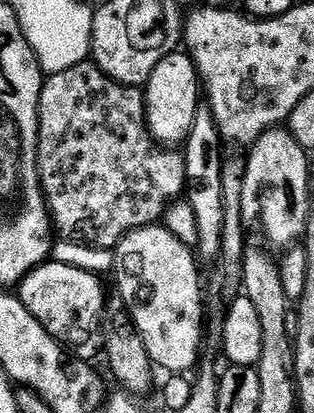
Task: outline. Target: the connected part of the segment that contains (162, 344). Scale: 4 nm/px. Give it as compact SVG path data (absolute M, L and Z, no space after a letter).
M148 225L127 234L113 255L118 294L127 303L152 364L164 367L167 373L194 372L203 347L203 303L205 307L196 252L173 237L166 226Z

